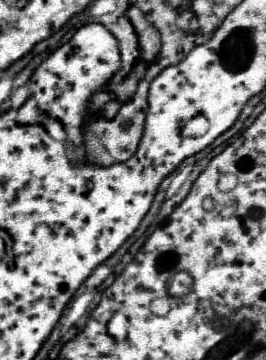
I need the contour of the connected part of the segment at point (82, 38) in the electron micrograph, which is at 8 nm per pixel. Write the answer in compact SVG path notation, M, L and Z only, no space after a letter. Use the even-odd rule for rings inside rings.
M88 23L80 27L74 37L58 47L54 53L44 59L36 71L32 73L28 87L36 101L40 101L42 111L52 111L52 117L58 119L66 127L66 139L78 147L78 151L84 151L84 139L82 139L82 119L86 115L86 105L90 95L104 85L120 67L120 51L116 37L100 23Z

